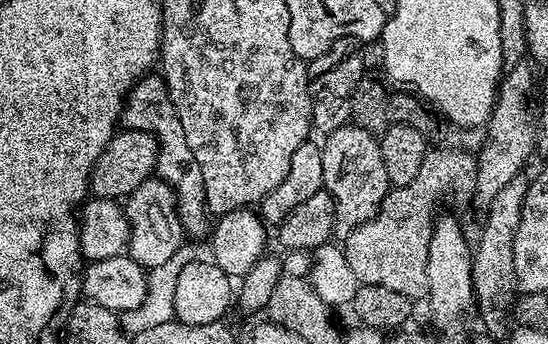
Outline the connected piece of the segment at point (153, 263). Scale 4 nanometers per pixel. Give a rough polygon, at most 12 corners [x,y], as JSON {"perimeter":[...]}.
{"perimeter":[[148,178],[126,199],[127,255],[148,270],[186,242],[176,193]]}

